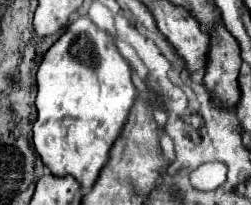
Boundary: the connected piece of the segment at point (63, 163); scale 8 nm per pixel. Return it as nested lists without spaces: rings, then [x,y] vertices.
[[[78,16],[44,54],[36,84],[36,152],[54,176],[74,176],[80,188],[92,188],[136,98],[130,64],[120,56],[106,32],[88,16]]]

